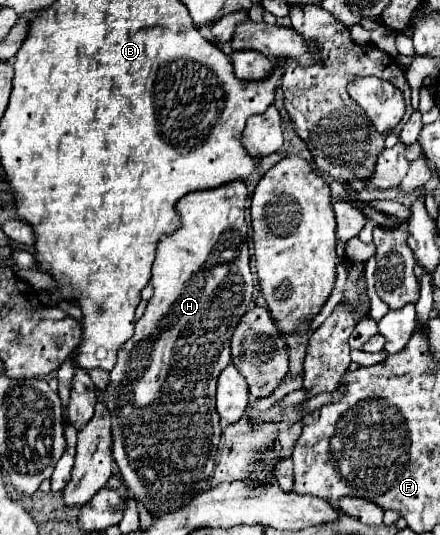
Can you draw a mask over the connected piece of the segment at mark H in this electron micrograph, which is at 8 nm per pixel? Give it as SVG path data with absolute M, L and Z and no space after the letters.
M230 181L226 185L220 185L216 189L204 189L204 191L194 191L188 193L186 197L182 197L176 205L176 213L180 217L180 227L162 237L162 241L158 241L156 247L156 261L152 267L152 287L154 287L154 295L148 301L146 313L136 321L136 331L134 335L118 349L118 361L114 365L114 369L110 371L110 381L106 389L96 389L96 399L100 403L108 405L108 411L112 415L112 457L118 465L120 477L124 481L124 485L128 487L130 495L144 505L144 509L150 511L152 517L160 517L162 513L172 513L174 509L180 509L182 505L186 505L186 501L192 501L198 493L204 491L204 483L206 479L210 479L210 473L214 473L214 459L216 459L216 449L220 443L220 417L216 413L214 407L214 393L216 393L216 379L220 375L220 371L230 363L230 337L240 321L240 317L248 311L248 305L252 301L252 289L254 289L254 281L252 281L252 273L250 273L250 259L248 259L248 227L246 227L246 219L244 219L244 203L248 197L248 189L244 185L244 181Z

